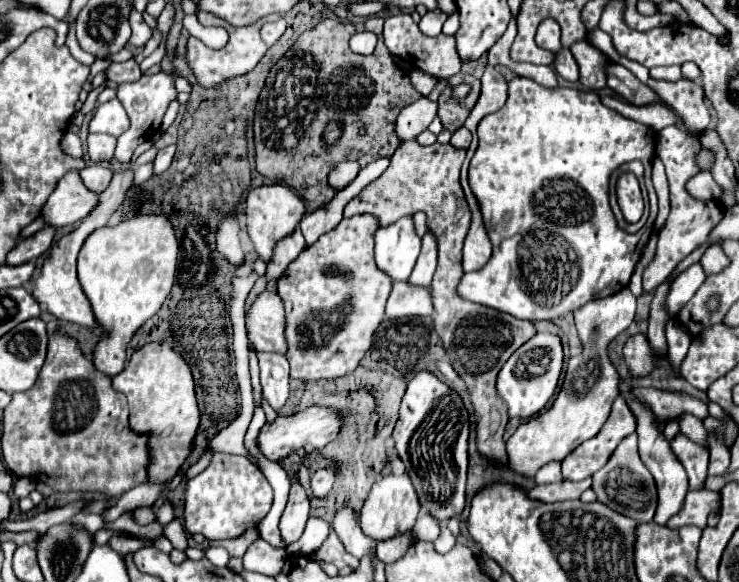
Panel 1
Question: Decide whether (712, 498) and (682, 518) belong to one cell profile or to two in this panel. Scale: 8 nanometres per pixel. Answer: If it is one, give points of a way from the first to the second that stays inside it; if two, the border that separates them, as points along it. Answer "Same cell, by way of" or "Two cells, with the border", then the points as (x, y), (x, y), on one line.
Same cell, by way of (702, 504)

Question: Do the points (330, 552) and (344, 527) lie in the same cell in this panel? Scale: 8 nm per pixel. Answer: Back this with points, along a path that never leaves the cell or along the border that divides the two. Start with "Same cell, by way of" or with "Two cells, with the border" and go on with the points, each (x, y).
Two cells, with the border (331, 529), (339, 536), (339, 539), (343, 542), (345, 549), (350, 554), (353, 554), (355, 557), (358, 557), (360, 560)

